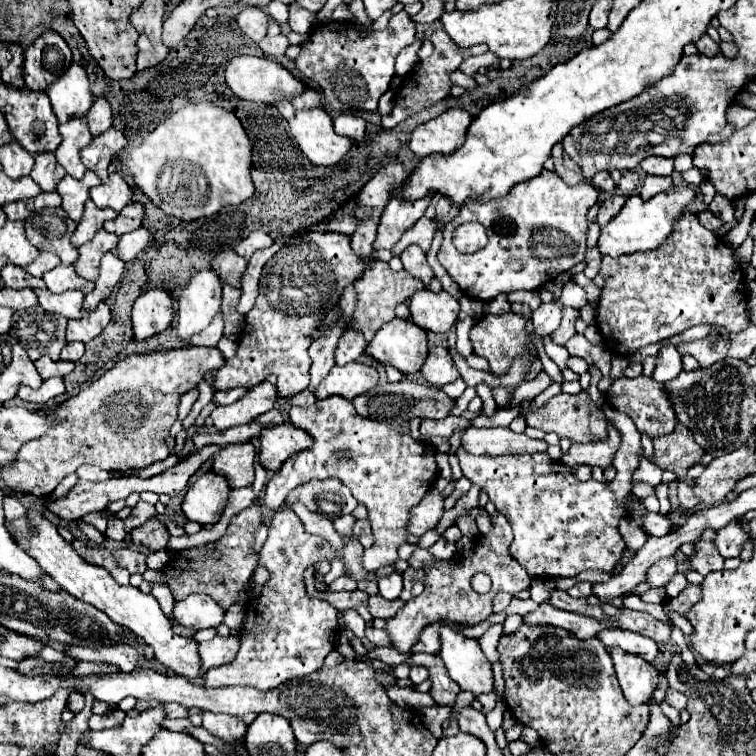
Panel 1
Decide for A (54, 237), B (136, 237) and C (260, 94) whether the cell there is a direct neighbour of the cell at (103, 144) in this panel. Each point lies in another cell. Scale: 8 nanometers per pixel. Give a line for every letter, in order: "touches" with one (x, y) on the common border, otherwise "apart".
A: apart
B: apart
C: apart

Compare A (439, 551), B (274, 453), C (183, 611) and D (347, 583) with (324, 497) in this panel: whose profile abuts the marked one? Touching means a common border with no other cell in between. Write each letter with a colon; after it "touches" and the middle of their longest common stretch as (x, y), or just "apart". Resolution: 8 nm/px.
A: apart
B: apart
C: apart
D: apart

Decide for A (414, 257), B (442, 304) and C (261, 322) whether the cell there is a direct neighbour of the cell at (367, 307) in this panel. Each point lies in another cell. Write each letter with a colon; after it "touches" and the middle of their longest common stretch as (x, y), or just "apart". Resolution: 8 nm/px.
A: touches (415, 277)
B: touches (414, 294)
C: touches (363, 273)

